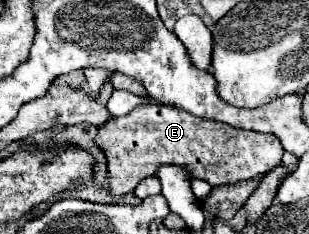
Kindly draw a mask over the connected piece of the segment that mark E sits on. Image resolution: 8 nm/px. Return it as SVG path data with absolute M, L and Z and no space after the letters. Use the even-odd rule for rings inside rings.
M154 102L140 104L130 114L110 118L106 124L98 126L96 142L108 160L112 194L132 192L142 178L156 174L156 168L166 162L186 164L210 186L220 186L266 174L280 164L284 154L280 140L272 134L246 132L224 122L196 118L180 108ZM208 168L212 168L212 176L204 176Z

